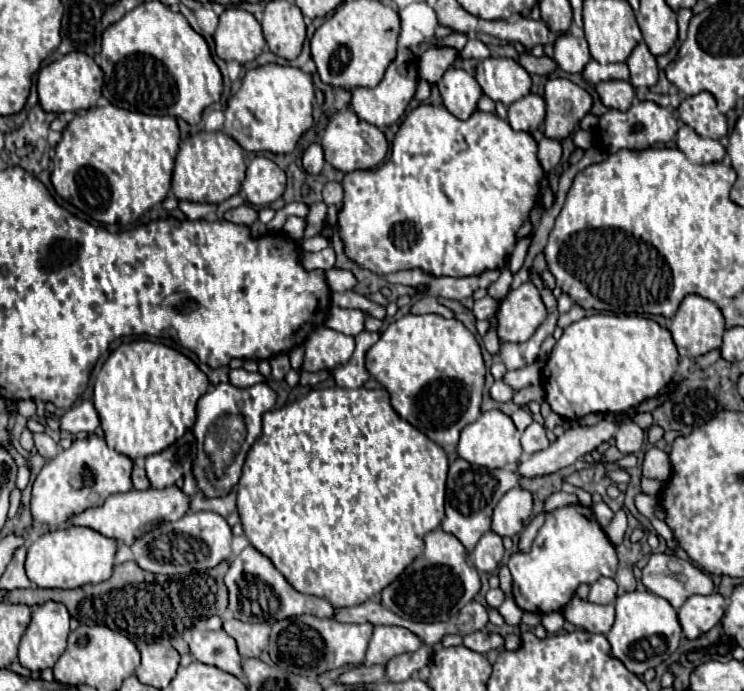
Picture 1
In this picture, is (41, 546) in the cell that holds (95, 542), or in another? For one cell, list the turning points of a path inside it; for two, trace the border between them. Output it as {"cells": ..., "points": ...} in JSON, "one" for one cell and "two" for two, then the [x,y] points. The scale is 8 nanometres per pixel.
{"cells":"one","points":[[61,546]]}

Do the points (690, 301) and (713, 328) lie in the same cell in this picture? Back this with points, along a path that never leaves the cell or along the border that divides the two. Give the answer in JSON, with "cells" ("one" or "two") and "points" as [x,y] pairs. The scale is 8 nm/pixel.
{"cells":"one","points":[[699,314]]}

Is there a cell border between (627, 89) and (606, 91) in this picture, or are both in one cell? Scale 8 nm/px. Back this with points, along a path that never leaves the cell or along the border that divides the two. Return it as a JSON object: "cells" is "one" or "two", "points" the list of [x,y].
{"cells":"one","points":[[617,86]]}

